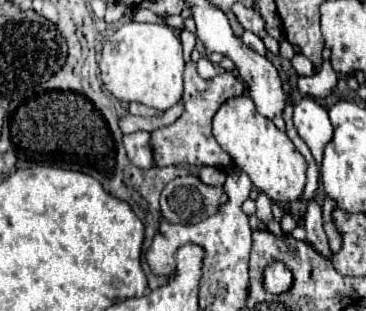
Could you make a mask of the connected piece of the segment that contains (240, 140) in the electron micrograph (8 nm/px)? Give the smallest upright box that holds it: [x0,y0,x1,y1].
[213,94,307,202]

